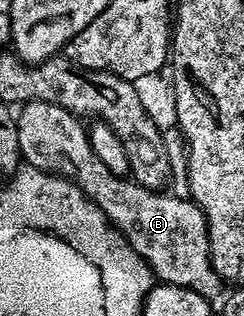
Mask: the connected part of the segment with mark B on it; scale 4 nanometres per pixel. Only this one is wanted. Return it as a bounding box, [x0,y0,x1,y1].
[16,101,223,298]

